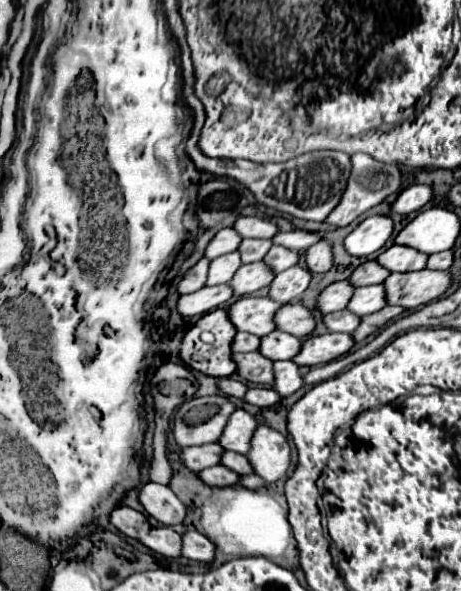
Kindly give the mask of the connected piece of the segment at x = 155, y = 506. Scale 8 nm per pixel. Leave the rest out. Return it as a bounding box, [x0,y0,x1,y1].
[137,483,185,525]

